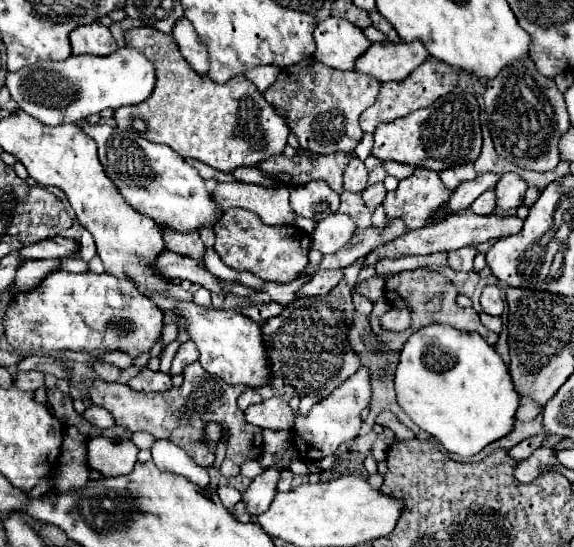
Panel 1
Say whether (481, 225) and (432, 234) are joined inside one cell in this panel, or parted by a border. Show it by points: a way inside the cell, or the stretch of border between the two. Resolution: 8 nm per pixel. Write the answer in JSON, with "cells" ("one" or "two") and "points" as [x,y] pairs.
{"cells":"one","points":[[434,233]]}

